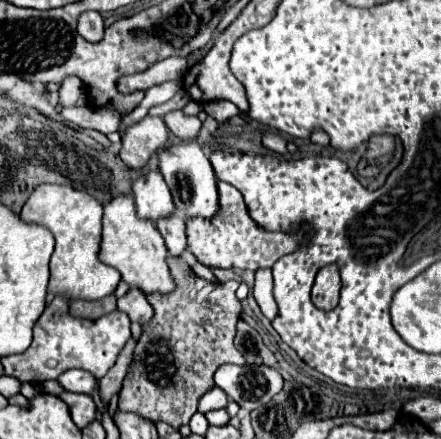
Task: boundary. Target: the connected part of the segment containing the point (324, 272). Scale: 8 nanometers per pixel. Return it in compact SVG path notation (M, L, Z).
M324 266L314 282L312 288L312 302L322 308L322 310L332 310L338 304L338 294L340 294L340 274L338 268L332 266Z

